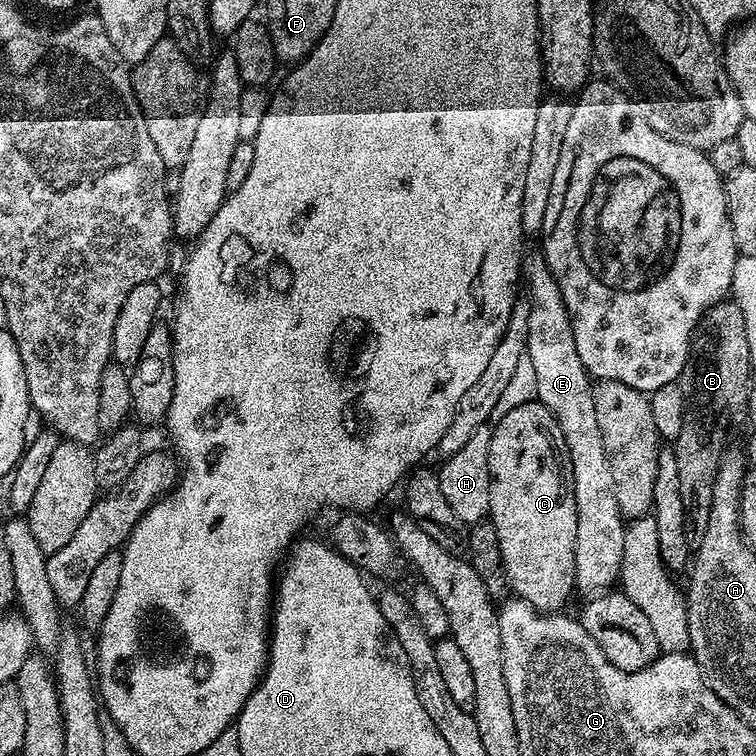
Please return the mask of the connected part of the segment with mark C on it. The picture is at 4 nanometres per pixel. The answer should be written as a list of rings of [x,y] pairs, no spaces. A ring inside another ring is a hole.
[[[533,402],[526,406],[518,406],[506,414],[506,418],[495,421],[492,437],[490,438],[490,510],[488,511],[490,522],[496,527],[498,534],[498,546],[502,546],[502,562],[508,575],[508,583],[511,591],[519,599],[525,600],[530,606],[534,606],[537,612],[545,614],[556,614],[576,588],[576,563],[574,554],[576,553],[576,535],[578,534],[578,514],[576,513],[576,503],[574,502],[574,482],[572,481],[572,467],[570,466],[570,454],[566,446],[566,438],[562,438],[562,430],[558,430],[558,422],[550,410],[539,402]]]

